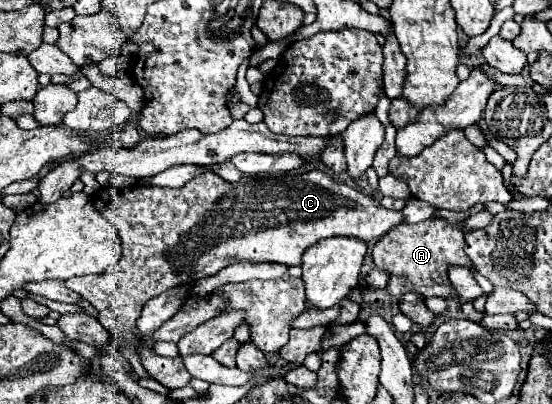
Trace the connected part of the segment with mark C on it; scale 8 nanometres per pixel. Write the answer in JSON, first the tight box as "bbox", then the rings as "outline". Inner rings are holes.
{"bbox":[65,170,403,378],"outline":[[[311,170],[303,174],[273,176],[273,178],[243,176],[239,182],[223,182],[221,178],[215,178],[215,174],[201,174],[193,178],[191,182],[187,182],[183,188],[105,186],[99,192],[95,192],[91,198],[95,208],[109,222],[113,222],[115,230],[119,232],[123,242],[123,256],[115,266],[107,268],[103,274],[75,276],[65,280],[65,286],[77,292],[81,298],[89,300],[101,314],[99,322],[111,334],[119,334],[123,342],[127,342],[127,346],[123,346],[123,356],[131,362],[139,378],[147,378],[147,372],[143,372],[141,362],[135,358],[135,352],[131,352],[131,342],[135,340],[131,336],[131,328],[141,316],[143,304],[155,298],[157,294],[171,290],[179,284],[213,276],[221,268],[243,262],[243,260],[301,266],[303,252],[323,238],[351,236],[351,238],[361,238],[365,242],[375,242],[383,234],[387,234],[391,228],[403,224],[403,212],[387,210],[381,206],[379,200],[369,198],[349,188],[347,184],[339,184],[319,170]]]}

